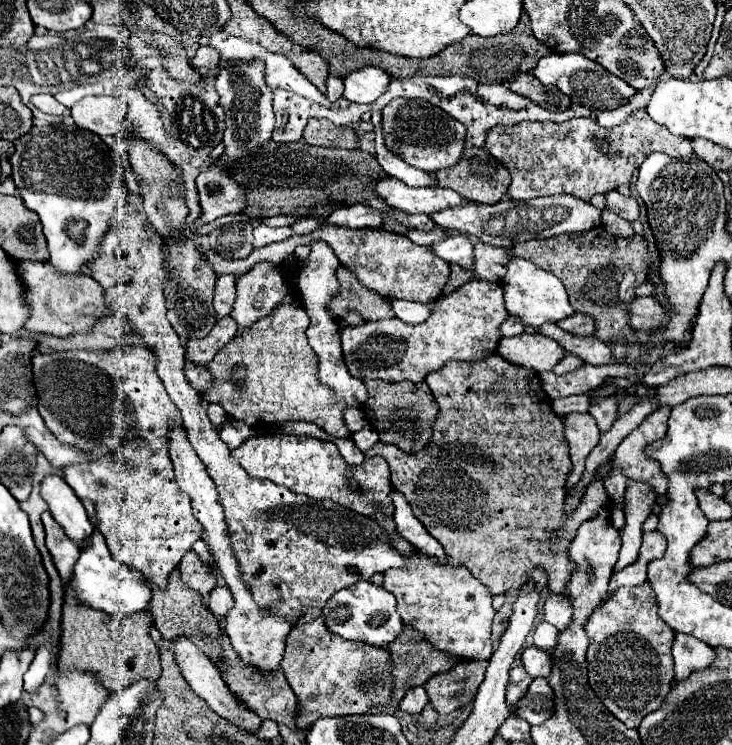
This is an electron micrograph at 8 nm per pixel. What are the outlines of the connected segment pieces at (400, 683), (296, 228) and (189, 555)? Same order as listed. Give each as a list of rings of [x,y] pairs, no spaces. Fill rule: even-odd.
[[[404,626],[400,638],[396,638],[396,642],[388,644],[388,650],[392,654],[392,662],[394,662],[394,690],[392,690],[392,702],[390,706],[396,708],[400,698],[406,694],[406,690],[414,688],[414,686],[422,686],[430,676],[438,674],[438,672],[448,672],[452,670],[458,662],[462,662],[462,658],[454,658],[452,654],[446,654],[438,648],[432,648],[430,642],[426,642],[426,638],[422,638],[422,634],[418,634],[418,630],[414,630],[414,626]]]
[[[304,218],[304,220],[296,220],[290,228],[292,228],[292,234],[296,236],[306,236],[310,234],[316,226],[320,226],[324,220],[310,220],[310,218]]]
[[[194,550],[186,552],[184,558],[180,560],[180,574],[184,578],[184,582],[198,590],[204,598],[210,594],[210,590],[216,586],[216,578],[212,574],[212,570],[208,568],[208,564],[204,564],[198,554]]]

